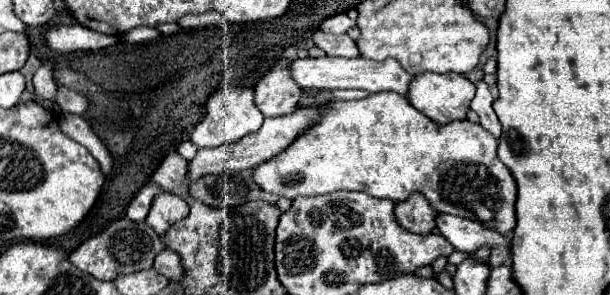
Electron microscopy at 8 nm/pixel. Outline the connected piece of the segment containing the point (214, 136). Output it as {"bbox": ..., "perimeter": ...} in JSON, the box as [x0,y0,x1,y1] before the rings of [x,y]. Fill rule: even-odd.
{"bbox":[190,88,264,148],"perimeter":[[[224,88],[224,90],[210,96],[206,118],[194,128],[190,140],[198,148],[216,148],[216,146],[236,142],[236,140],[244,138],[246,134],[256,132],[262,122],[264,122],[264,116],[260,114],[260,110],[254,104],[254,90],[250,90],[250,88]]]}

